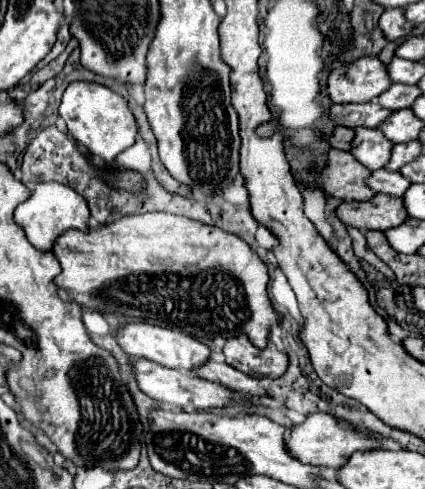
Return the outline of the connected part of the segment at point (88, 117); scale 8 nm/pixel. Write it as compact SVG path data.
M72 82L62 96L60 118L66 122L68 134L84 146L88 154L98 156L104 162L112 162L120 152L136 142L138 124L128 102L120 94L96 82Z

